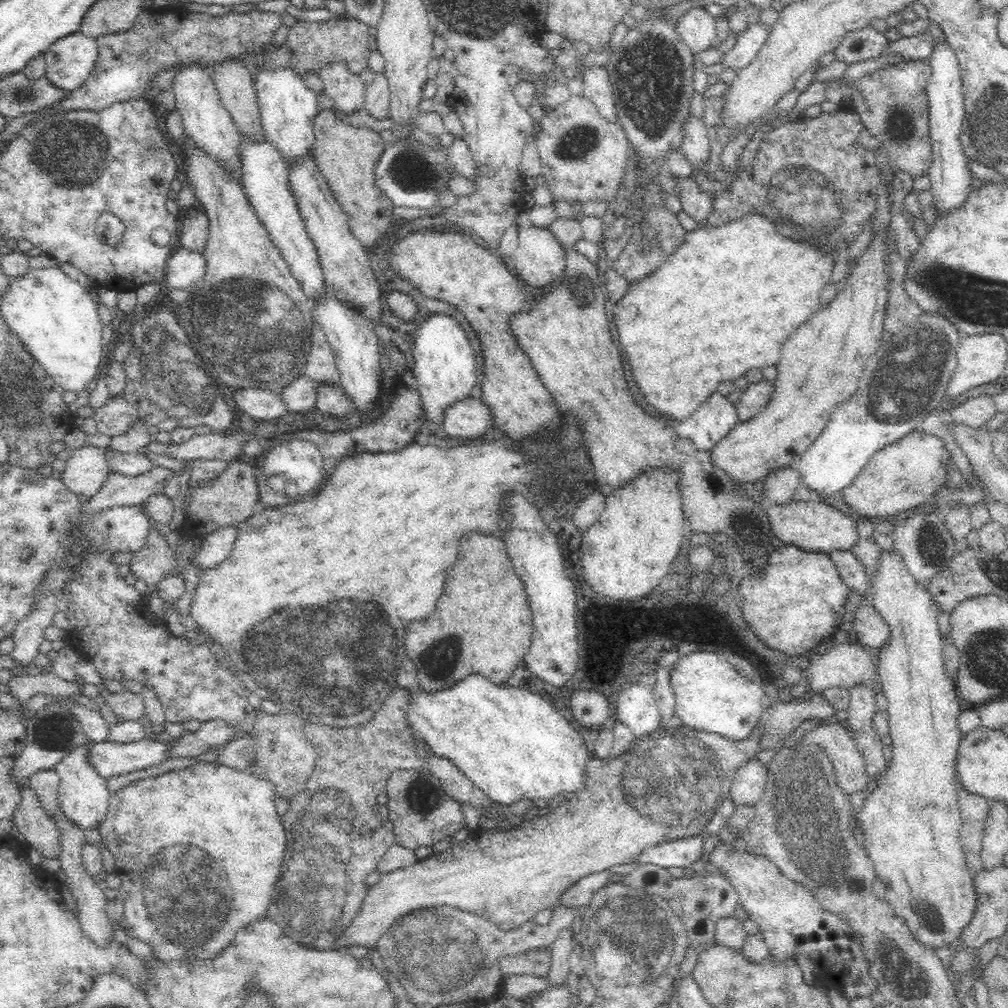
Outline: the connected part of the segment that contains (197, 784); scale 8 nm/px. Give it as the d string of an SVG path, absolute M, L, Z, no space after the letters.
M206 761L194 763L186 768L175 769L156 777L134 781L112 794L108 810L105 812L98 830L103 844L115 856L114 873L120 877L119 896L125 905L124 919L120 924L123 925L128 936L148 943L152 947L152 951L158 953L164 960L177 960L182 956L214 957L222 948L232 943L233 937L240 928L250 924L253 920L266 918L276 881L281 877L286 847L289 844L288 834L278 816L276 805L274 805L276 797L273 782L221 765L219 762L207 763Z

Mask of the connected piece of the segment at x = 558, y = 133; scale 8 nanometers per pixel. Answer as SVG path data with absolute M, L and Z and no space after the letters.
M570 94L566 102L547 107L540 120L536 146L541 160L543 184L554 200L568 205L581 202L614 201L622 176L630 164L630 143L624 128L617 121L604 117L597 106L584 95Z

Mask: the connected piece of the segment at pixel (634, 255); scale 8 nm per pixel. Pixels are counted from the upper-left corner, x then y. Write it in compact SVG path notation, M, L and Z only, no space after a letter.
M631 238L618 259L609 262L608 268L612 268L612 271L616 271L632 284L638 283L657 267L660 251L658 244L658 250L652 251L650 256L641 256L640 251L636 250L636 243L632 242Z

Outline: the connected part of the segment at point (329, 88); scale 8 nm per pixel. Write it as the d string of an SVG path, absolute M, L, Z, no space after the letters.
M344 63L326 66L319 74L324 85L324 94L332 101L333 107L346 115L364 109L365 85L358 75L350 73Z

